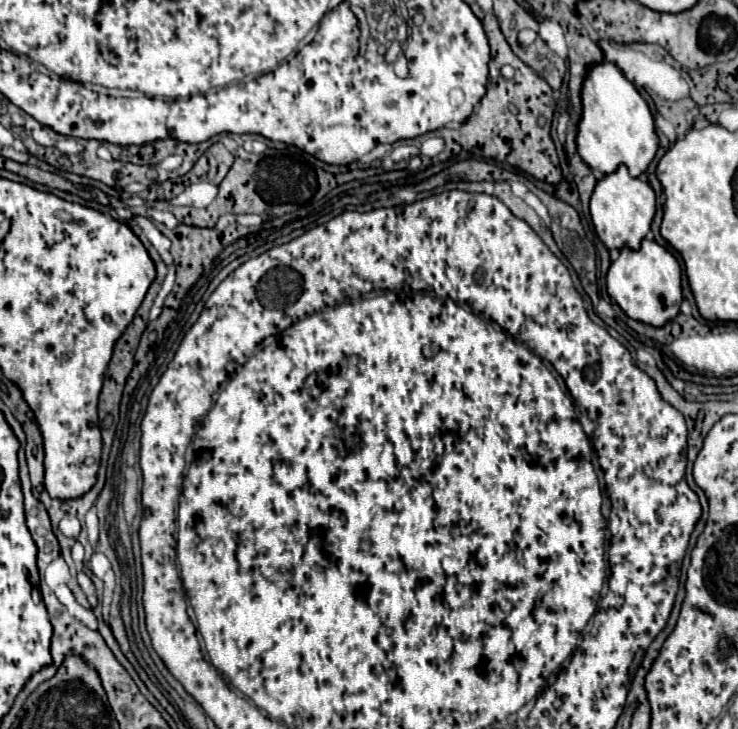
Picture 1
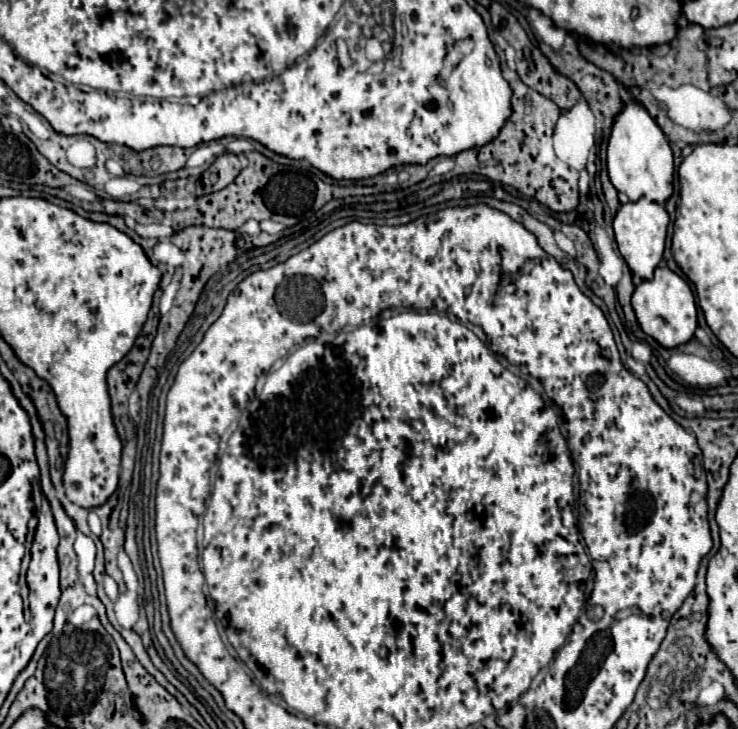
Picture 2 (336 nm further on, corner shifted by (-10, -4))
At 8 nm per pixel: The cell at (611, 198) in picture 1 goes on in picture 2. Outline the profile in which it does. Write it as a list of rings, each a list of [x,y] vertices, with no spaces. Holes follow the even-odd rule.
[[[639,199],[639,201],[627,201],[619,207],[615,219],[613,219],[613,231],[615,231],[615,241],[617,249],[627,261],[631,273],[635,273],[641,279],[651,279],[655,267],[659,265],[663,257],[663,247],[665,247],[665,237],[667,237],[667,225],[669,225],[669,213],[665,211],[663,205]]]

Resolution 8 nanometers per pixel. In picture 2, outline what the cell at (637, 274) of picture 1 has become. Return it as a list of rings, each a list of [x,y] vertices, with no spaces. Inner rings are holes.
[[[659,265],[655,269],[653,279],[645,279],[635,287],[631,305],[635,309],[641,329],[667,349],[687,343],[697,329],[697,305],[693,291],[685,279],[681,279],[665,265]]]

